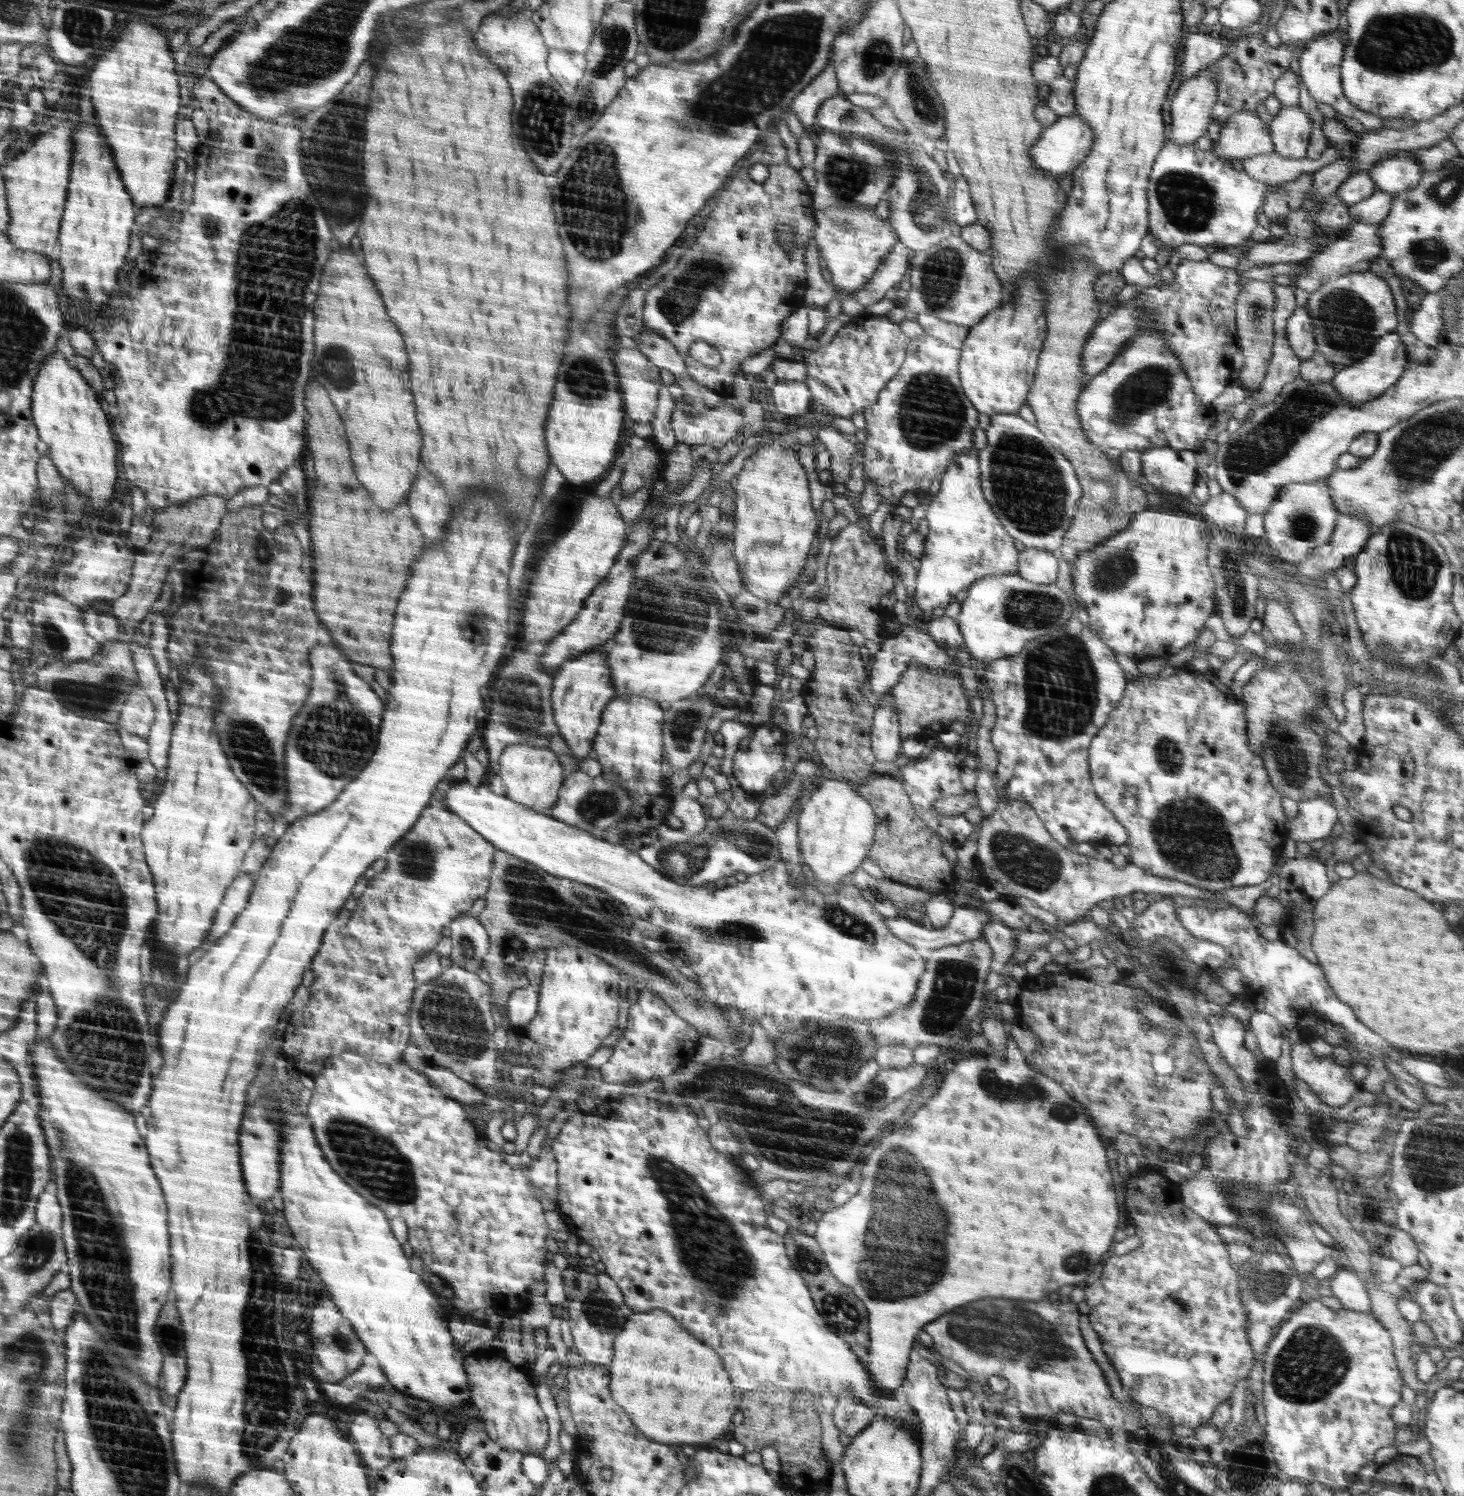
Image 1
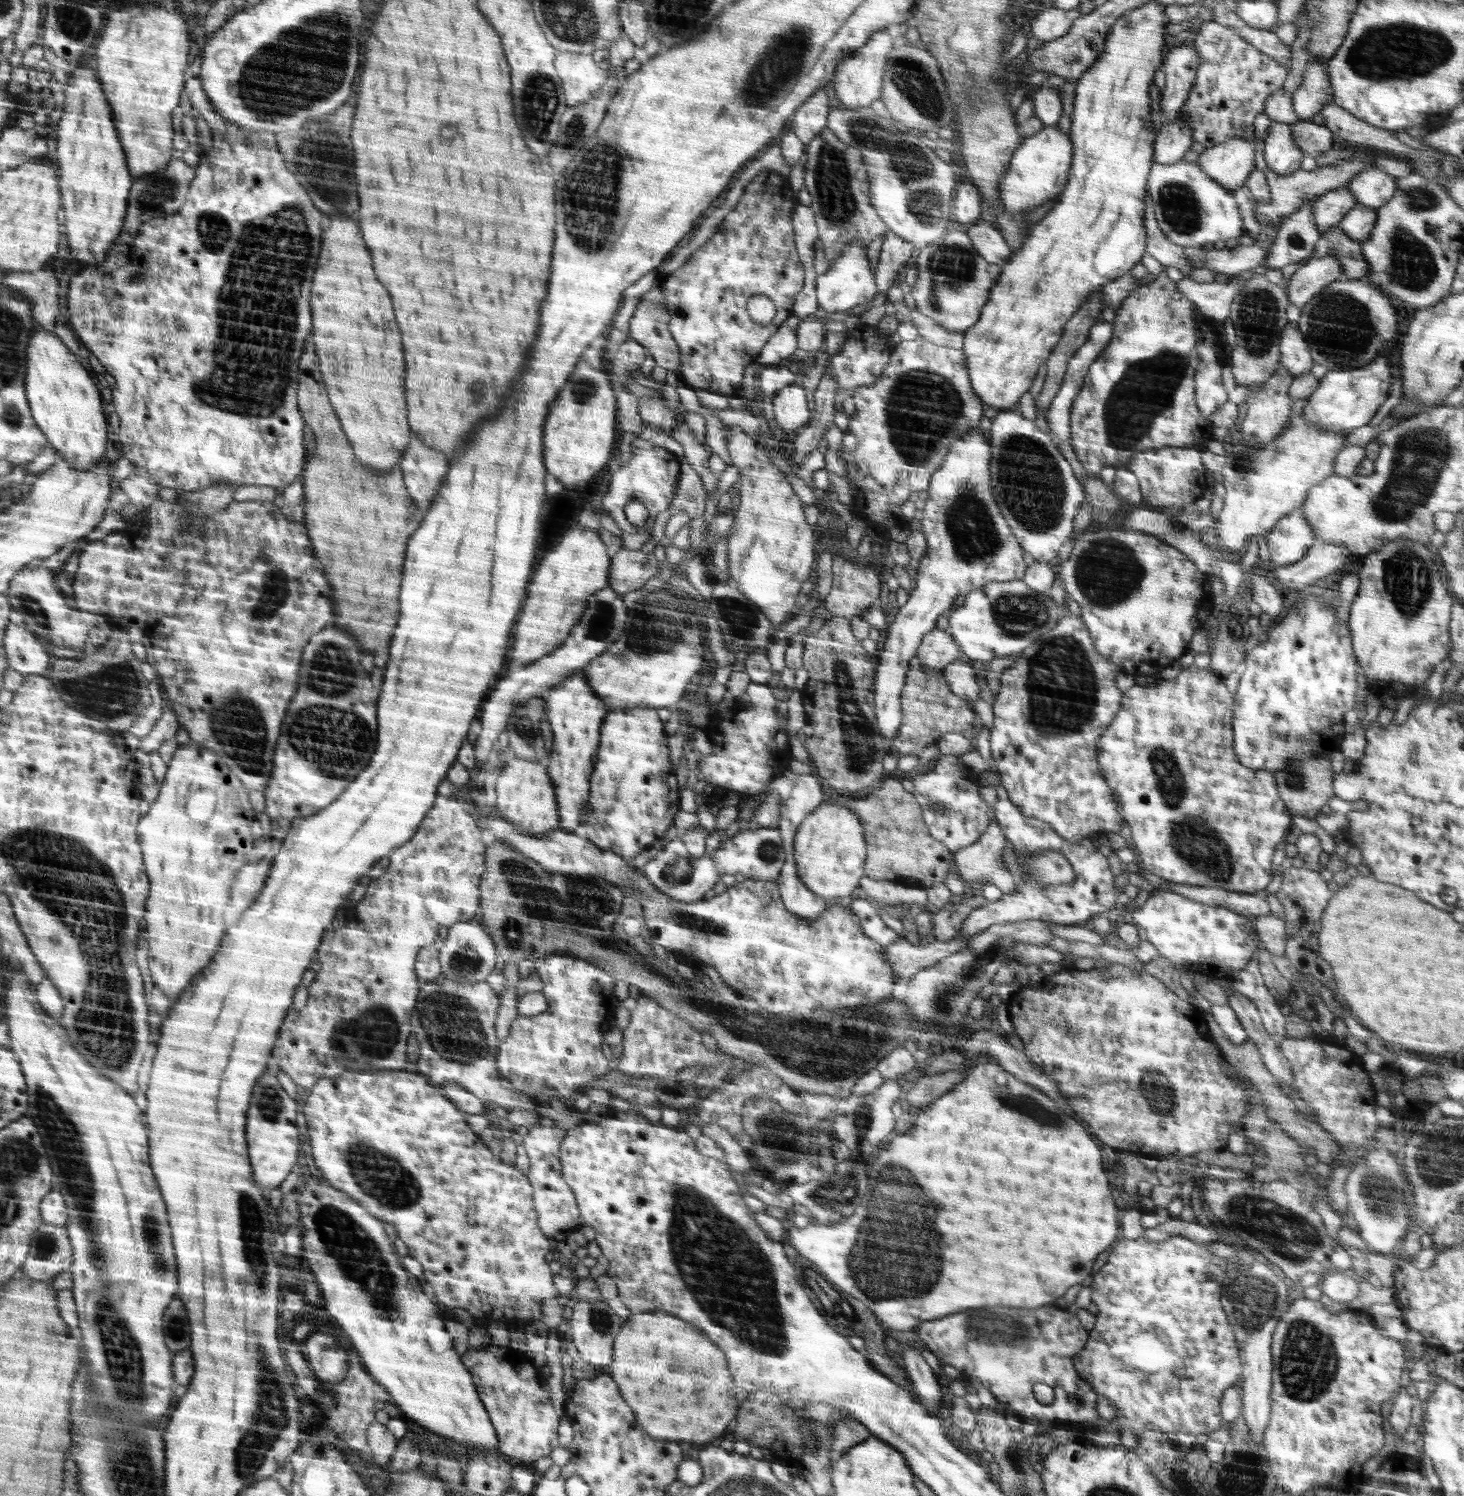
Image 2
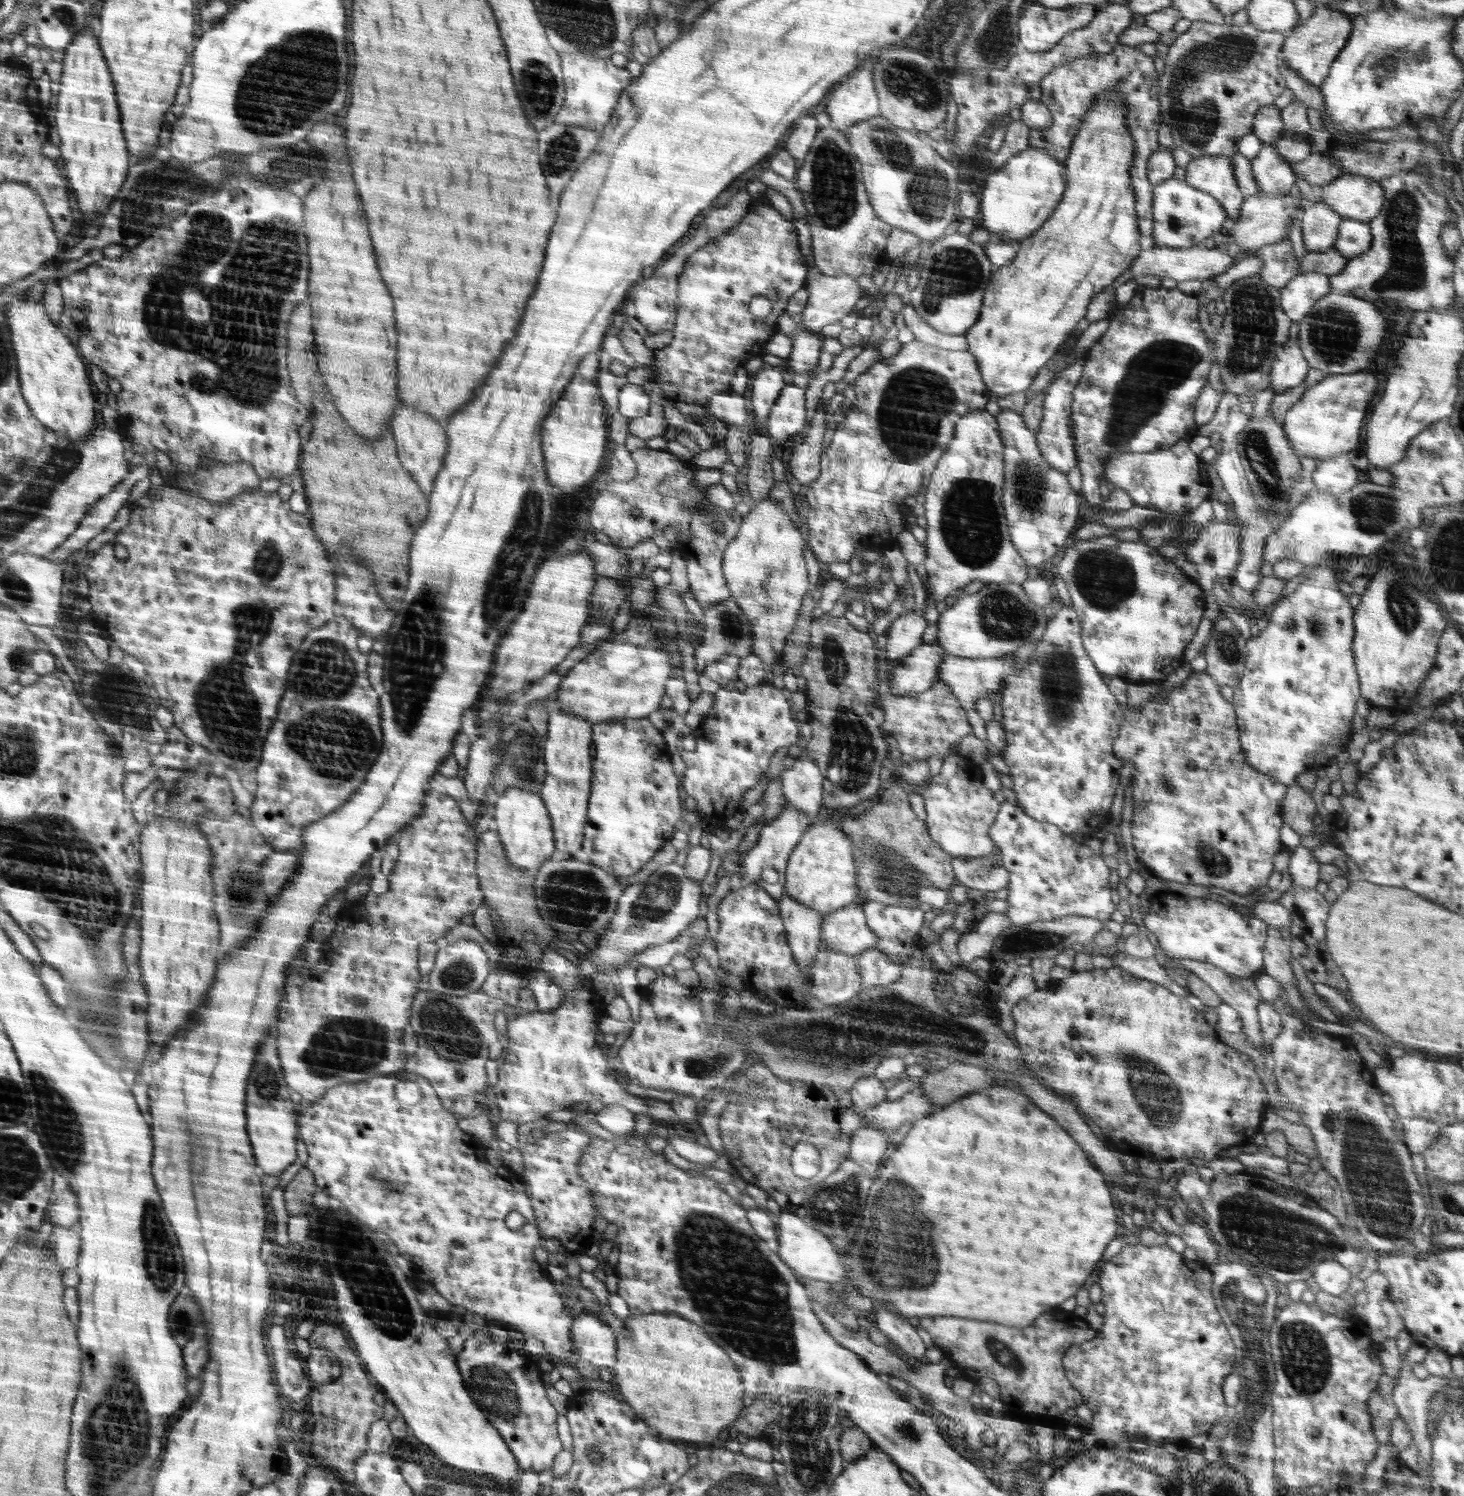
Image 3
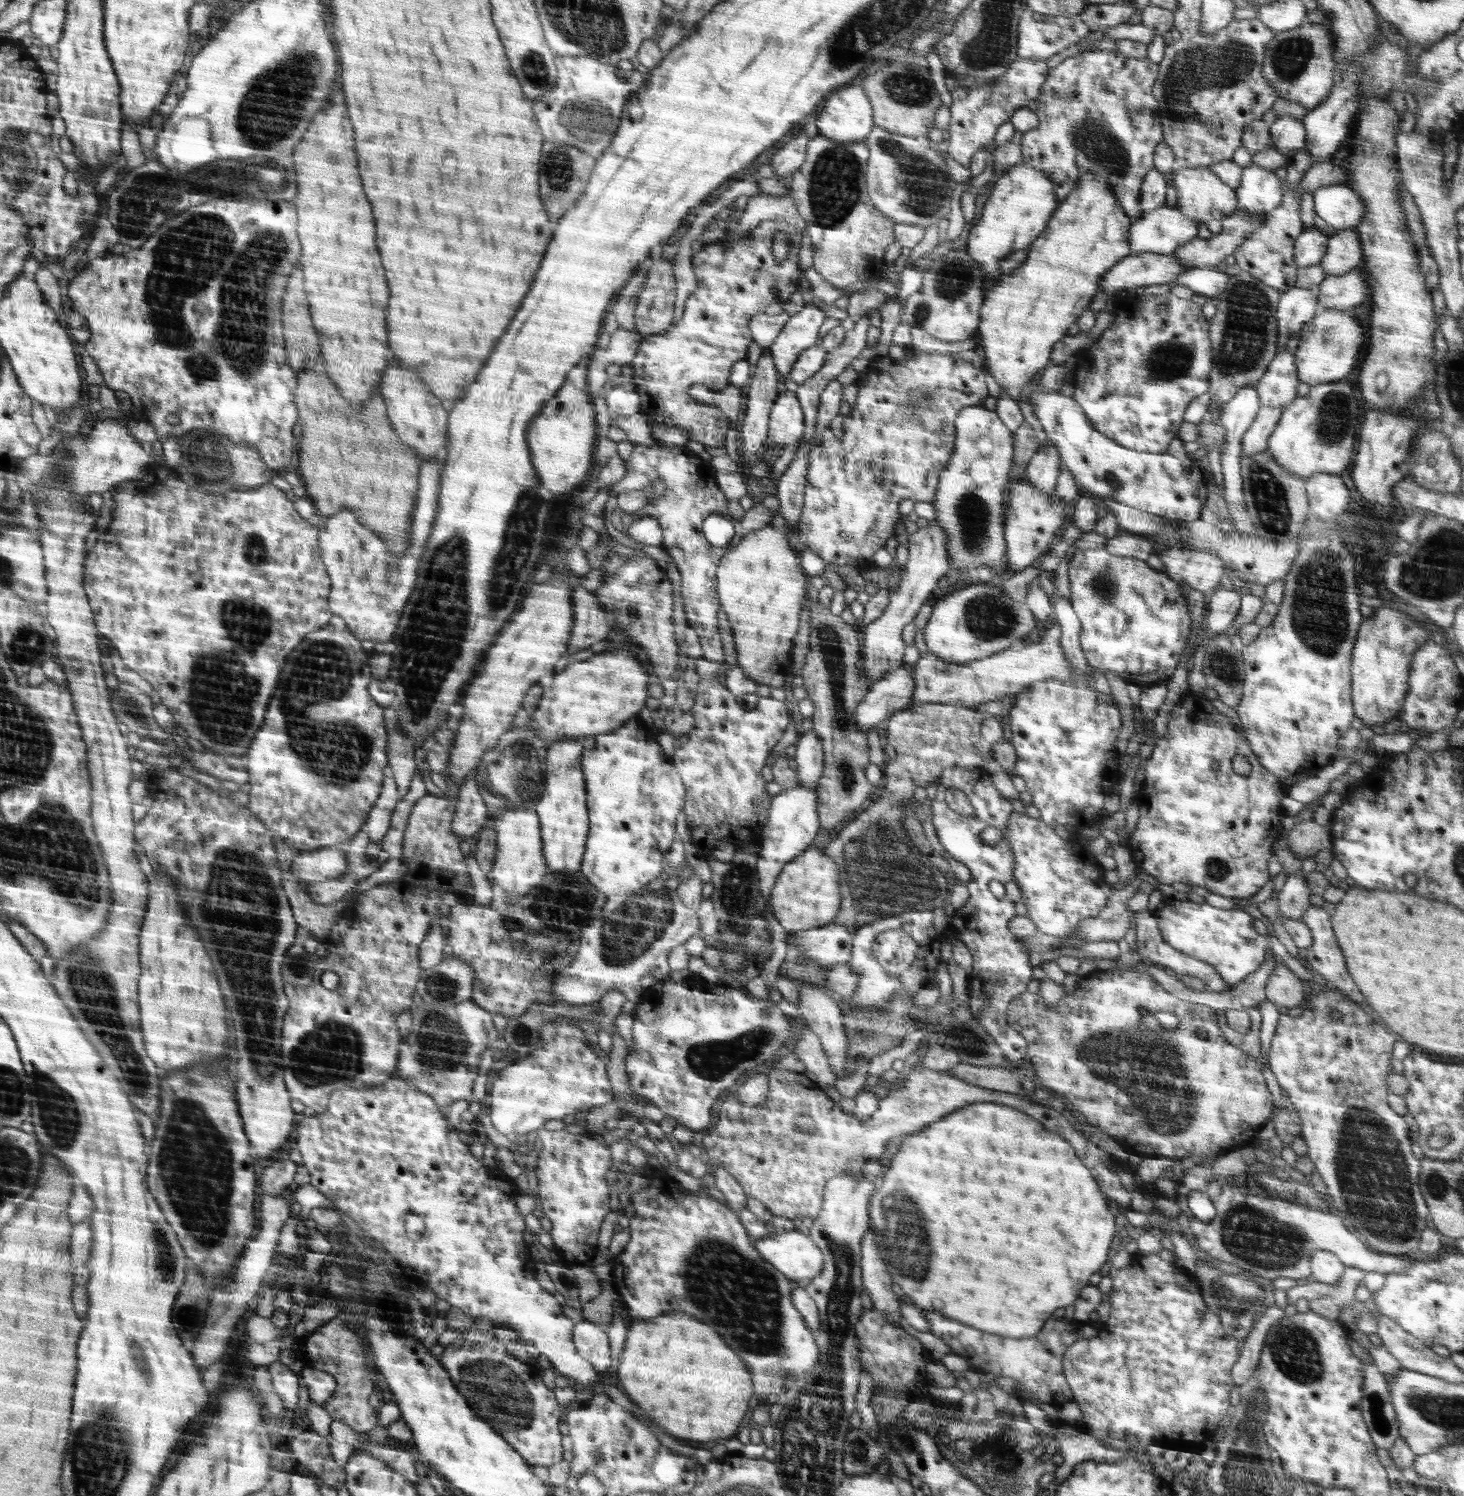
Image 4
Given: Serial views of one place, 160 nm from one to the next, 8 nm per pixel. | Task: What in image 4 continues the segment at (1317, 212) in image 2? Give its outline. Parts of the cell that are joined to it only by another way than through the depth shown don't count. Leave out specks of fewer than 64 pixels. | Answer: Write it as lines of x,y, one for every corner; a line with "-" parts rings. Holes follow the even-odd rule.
1316,225
1305,228
1295,240
1294,262
1298,268
1316,264
1322,260
1327,251
1329,236
1324,235

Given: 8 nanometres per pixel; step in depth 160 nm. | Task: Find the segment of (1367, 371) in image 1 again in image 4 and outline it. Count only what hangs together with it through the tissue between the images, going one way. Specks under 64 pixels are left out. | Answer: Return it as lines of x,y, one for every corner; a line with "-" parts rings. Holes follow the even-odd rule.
1328,382
1315,385
1310,388
1306,395
1297,397
1283,408
1280,420
1272,434
1268,437
1267,448
1276,461
1284,470
1308,480
1318,473
1341,474
1354,459
1354,442
1356,442
1356,428
1358,428
1358,416
1351,415
1350,409
1354,408
1354,386
1350,382

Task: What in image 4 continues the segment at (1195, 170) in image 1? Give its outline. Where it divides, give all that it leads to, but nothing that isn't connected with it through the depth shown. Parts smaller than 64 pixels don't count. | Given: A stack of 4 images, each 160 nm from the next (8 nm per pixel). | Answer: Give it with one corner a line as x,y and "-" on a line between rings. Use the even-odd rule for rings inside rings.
1163,204
1133,220
1129,228
1130,255
1173,253
1197,237
1201,223
1184,216
1176,205

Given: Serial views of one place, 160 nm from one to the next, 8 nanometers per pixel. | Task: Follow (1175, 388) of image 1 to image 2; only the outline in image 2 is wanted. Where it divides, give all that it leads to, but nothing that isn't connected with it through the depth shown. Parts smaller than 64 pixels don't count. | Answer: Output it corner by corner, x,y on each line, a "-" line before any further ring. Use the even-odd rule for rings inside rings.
1166,269
1155,280
1148,280
1148,284
1134,289
1124,300
1116,311
1114,318
1114,334
1111,336
1110,344
1102,350
1099,358
1088,369
1088,375
1084,378
1084,385
1078,396
1072,403
1069,418
1071,445
1078,457
1078,461
1084,467
1086,472
1097,476
1102,468
1110,465
1111,467
1127,466
1131,458
1136,454
1151,449
1160,449
1163,447
1194,447
1195,449
1204,450
1206,444
1214,439
1214,426
1208,418
1202,416
1198,410
1195,398
1194,372
1198,367
1198,354
1194,352
1196,345
1196,332
1192,322
1192,310
1195,304
1188,300
1177,288
1174,281
1167,276

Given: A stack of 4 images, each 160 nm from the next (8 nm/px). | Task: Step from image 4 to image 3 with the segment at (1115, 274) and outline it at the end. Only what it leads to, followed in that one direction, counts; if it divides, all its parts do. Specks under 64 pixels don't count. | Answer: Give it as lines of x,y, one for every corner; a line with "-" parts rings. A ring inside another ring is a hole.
1203,244
1182,248
1154,246
1148,250
1141,250
1140,254
1131,262
1129,269
1135,280
1144,274
1152,276
1153,279
1156,276
1159,276
1161,279
1164,277
1173,278
1177,282
1194,279
1203,281
1226,272
1230,265
1236,263
1238,259
1239,257
1234,258
1230,256
1225,247
1207,248

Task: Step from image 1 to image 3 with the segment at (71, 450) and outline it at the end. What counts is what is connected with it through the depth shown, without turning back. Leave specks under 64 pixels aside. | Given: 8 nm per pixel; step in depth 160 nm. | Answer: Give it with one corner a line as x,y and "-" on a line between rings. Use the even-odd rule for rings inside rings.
26,299
8,304
10,329
14,334
14,347
21,369
21,380
26,400
42,422
54,429
56,434
73,441
85,441
92,436
94,418
94,396
88,380
86,366
78,356
76,348
66,338
66,332
58,326
45,305
37,305

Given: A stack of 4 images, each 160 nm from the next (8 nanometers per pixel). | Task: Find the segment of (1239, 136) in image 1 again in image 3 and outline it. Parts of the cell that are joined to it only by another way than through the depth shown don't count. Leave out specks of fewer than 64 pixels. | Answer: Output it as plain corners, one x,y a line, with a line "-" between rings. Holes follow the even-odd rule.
1203,156
1192,159
1185,168
1185,181
1196,190
1213,196
1234,222
1240,216
1244,196
1238,188
1231,156

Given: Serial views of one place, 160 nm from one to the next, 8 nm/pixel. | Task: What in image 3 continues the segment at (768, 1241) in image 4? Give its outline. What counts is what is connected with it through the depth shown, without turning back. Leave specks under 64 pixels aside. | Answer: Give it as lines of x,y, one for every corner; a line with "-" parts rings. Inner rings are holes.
991,1086
976,1093
965,1095
954,1100
940,1109
931,1112
924,1118
914,1122
910,1134
906,1134
904,1144
900,1150
896,1148
894,1154
882,1168
878,1182
874,1182
874,1190
870,1190
870,1206
866,1206
866,1222
862,1222
862,1230
858,1230
858,1238
854,1248
848,1252
840,1252
830,1244
829,1237
821,1231
814,1230
807,1223
804,1224
796,1214
782,1210
777,1223
778,1255
782,1262
800,1276
826,1280
837,1284
844,1278
850,1278
852,1286
858,1286
862,1298
868,1298
873,1303
886,1304
898,1316
907,1320
920,1317
960,1316
960,1318
974,1318
974,1320
990,1320
1004,1326
1030,1326
1042,1312
1048,1312
1048,1306
1062,1304
1064,1300
1072,1298
1078,1290
1083,1288
1088,1276
1092,1274
1094,1266
1102,1258
1108,1242
1116,1238
1116,1210
1112,1206
1110,1190
1104,1184
1104,1176
1086,1160
1086,1152
1068,1136
1064,1130
1046,1111
1040,1110
1030,1098
1014,1092
1004,1086
-
904,1210
914,1210
914,1222
904,1214

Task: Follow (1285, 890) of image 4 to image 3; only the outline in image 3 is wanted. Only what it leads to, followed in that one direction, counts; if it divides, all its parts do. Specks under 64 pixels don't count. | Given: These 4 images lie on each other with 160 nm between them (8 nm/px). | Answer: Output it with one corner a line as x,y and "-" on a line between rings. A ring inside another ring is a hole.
1298,846
1293,848
1288,864
1288,873
1295,886
1315,888
1320,882
1320,863
1313,857
1312,850

